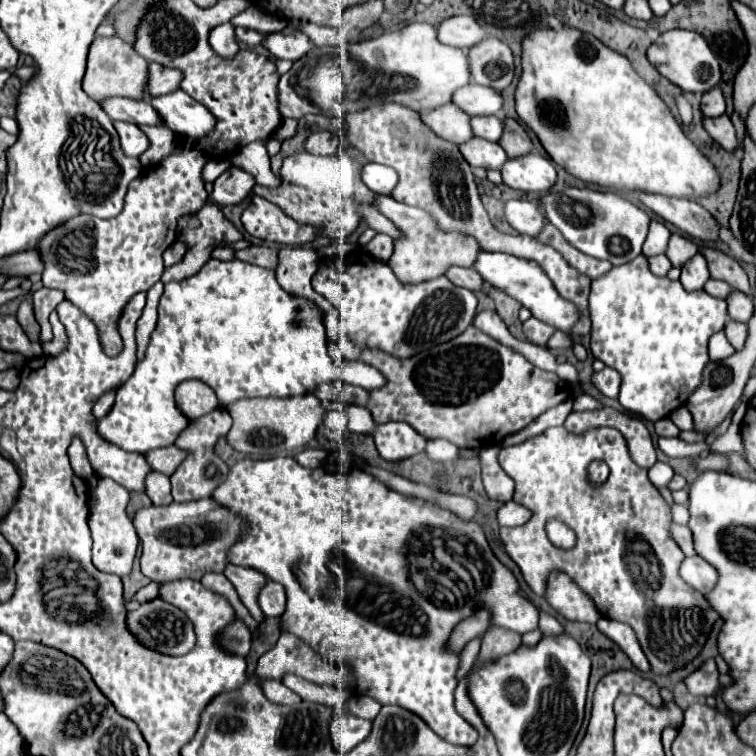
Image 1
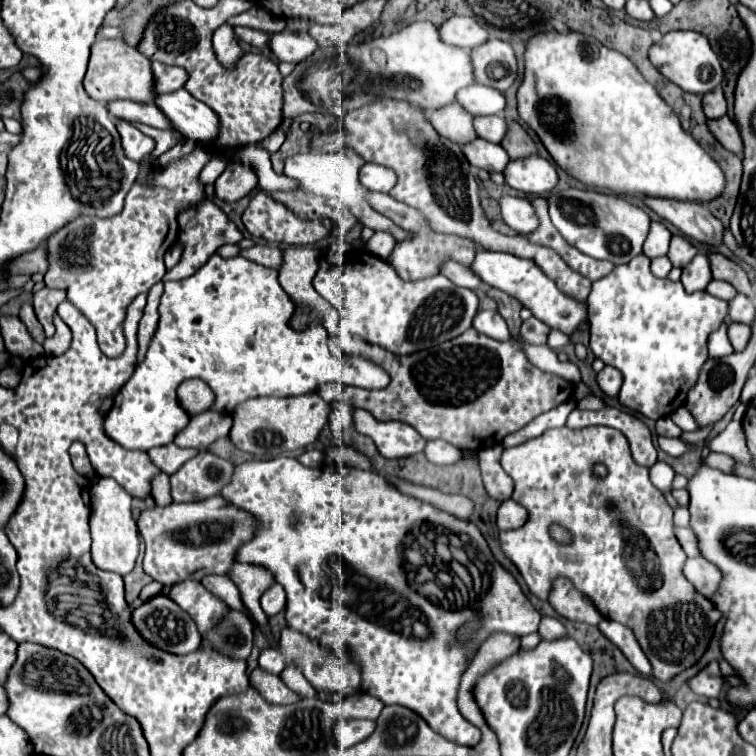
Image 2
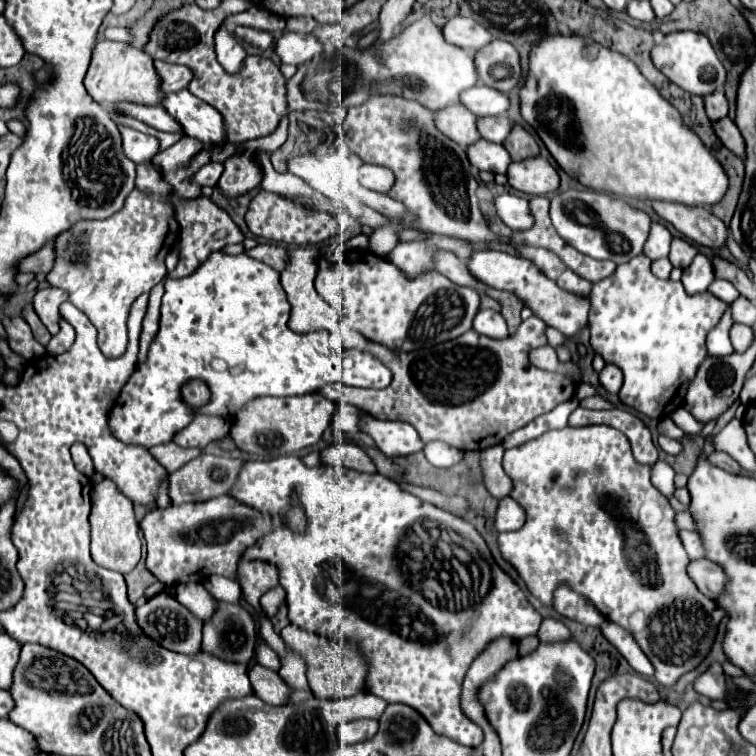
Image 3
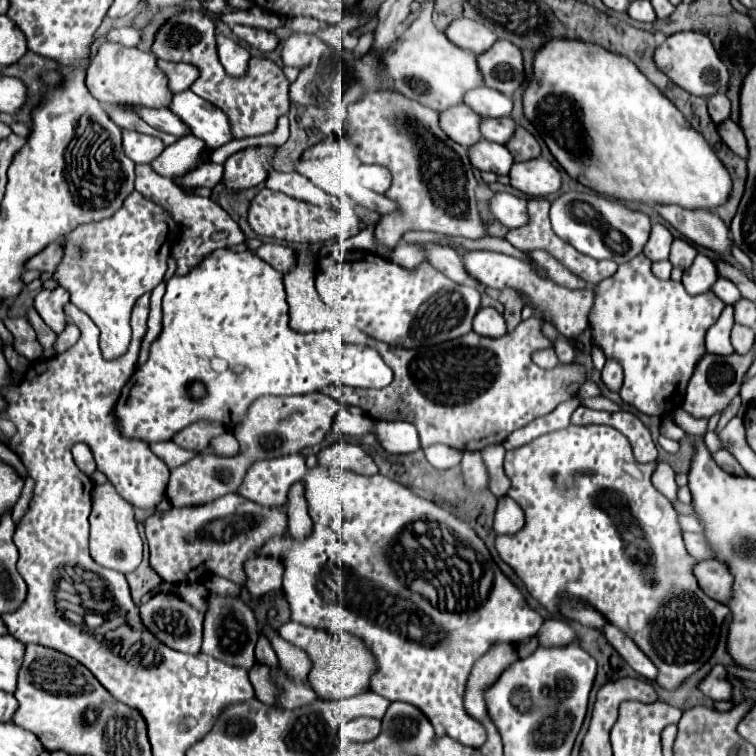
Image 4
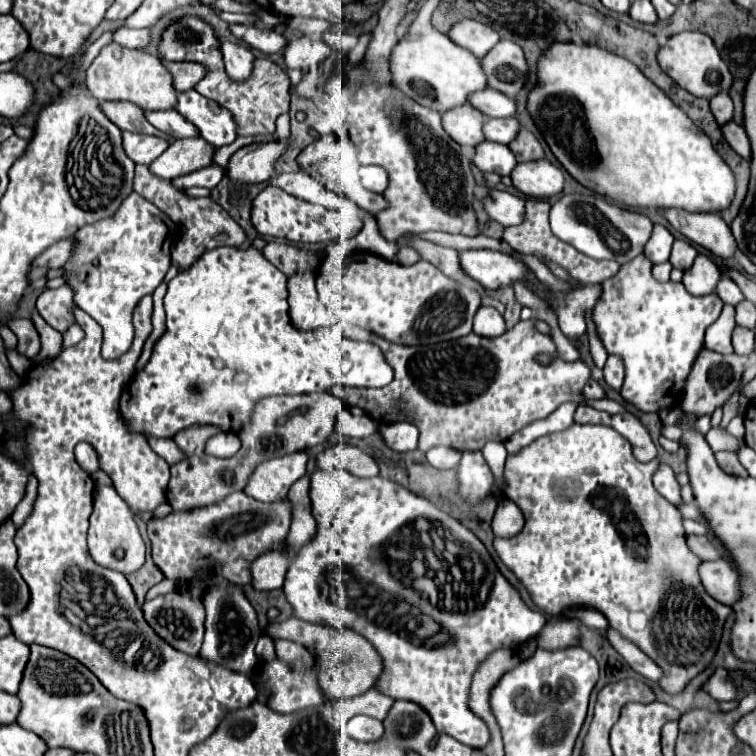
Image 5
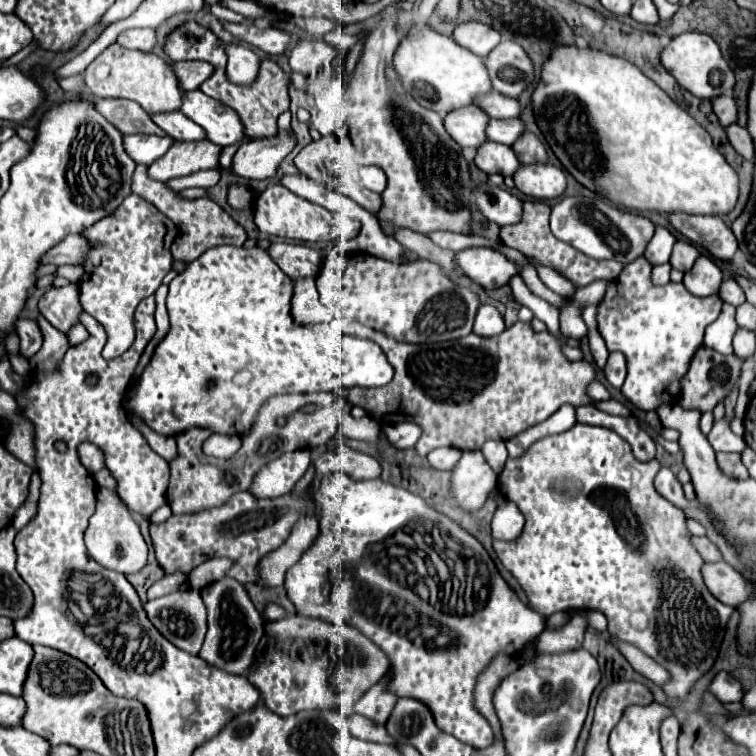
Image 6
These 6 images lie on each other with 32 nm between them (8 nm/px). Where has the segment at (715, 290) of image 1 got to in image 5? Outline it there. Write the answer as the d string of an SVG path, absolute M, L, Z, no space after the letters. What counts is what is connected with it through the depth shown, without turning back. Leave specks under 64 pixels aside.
M726 276L720 278L720 284L716 286L716 294L720 296L720 300L722 300L724 304L732 304L732 306L736 306L738 302L744 300L740 288L738 288L730 278L726 278Z

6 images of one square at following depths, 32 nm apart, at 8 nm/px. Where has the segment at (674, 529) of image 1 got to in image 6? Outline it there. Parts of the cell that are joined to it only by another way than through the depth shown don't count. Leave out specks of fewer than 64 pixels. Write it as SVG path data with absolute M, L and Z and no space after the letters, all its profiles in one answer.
M692 536L692 546L694 546L696 552L704 558L704 562L718 562L718 560L722 560L722 554L720 554L720 550L716 548L716 544L712 544L706 536L702 536L702 538Z

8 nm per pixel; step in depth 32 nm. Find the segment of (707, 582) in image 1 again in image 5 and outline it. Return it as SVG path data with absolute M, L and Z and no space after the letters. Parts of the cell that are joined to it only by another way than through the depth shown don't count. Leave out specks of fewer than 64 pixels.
M720 558L714 562L702 562L698 566L698 576L702 580L702 586L714 600L732 606L734 600L740 598L738 576L726 560Z

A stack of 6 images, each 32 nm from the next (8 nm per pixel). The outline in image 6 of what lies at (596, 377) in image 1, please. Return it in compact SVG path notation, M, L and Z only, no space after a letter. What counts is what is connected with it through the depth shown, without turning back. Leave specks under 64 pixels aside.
M610 354L608 356L608 362L604 366L604 376L608 380L610 386L614 388L620 388L624 384L624 378L626 378L626 360L622 354Z

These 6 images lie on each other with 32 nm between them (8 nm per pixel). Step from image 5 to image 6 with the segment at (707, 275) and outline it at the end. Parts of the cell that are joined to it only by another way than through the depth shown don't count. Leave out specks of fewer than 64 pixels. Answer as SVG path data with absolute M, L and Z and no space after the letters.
M698 256L698 260L690 268L690 272L684 274L686 290L696 296L718 294L720 282L722 282L722 272L708 256Z

